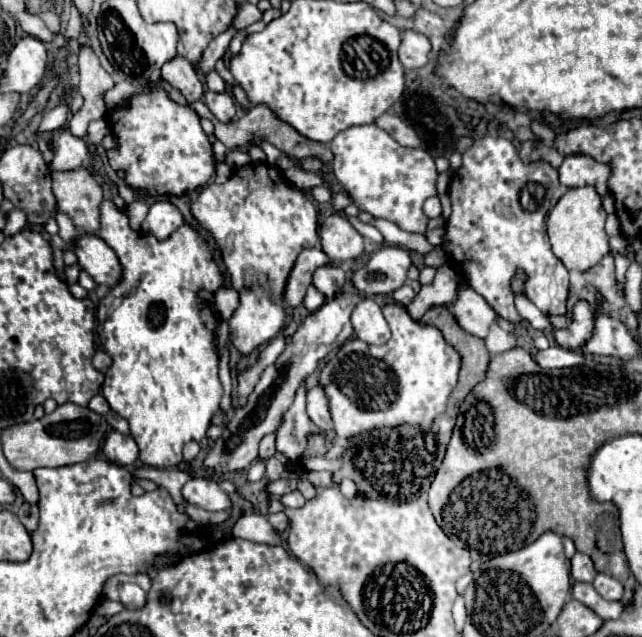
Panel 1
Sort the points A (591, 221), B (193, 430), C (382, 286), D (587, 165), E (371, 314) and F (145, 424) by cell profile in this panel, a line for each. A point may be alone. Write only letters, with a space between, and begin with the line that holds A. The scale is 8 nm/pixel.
A
B F
C
D
E

